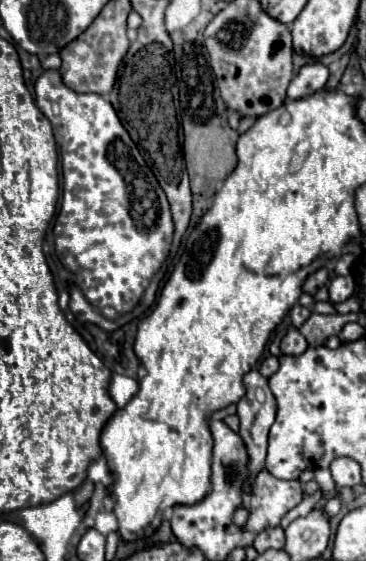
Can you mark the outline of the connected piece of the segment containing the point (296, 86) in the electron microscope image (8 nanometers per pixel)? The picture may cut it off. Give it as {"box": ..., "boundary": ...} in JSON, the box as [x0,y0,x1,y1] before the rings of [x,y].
{"box":[287,62,329,100],"boundary":[[[313,62],[313,64],[305,64],[299,74],[291,80],[287,96],[291,100],[299,100],[305,96],[311,96],[319,90],[323,90],[323,86],[329,80],[329,68],[321,62]]]}

